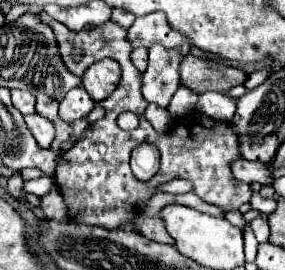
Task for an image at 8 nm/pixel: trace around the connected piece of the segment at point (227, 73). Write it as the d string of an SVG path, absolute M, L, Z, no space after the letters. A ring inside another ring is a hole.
M185 56L185 64L181 64L181 84L189 86L191 90L209 92L227 92L237 84L243 84L247 74L239 68L211 68L209 60L203 56Z

